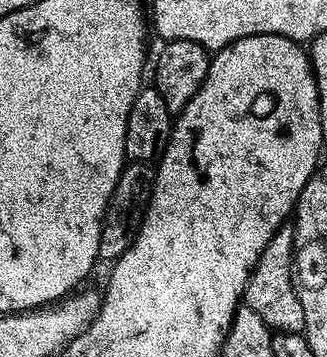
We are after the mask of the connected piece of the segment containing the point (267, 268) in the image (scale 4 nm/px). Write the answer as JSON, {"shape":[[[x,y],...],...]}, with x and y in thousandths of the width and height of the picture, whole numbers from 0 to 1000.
{"shape":[[[869,627],[865,636],[810,683],[810,706],[786,728],[761,784],[749,796],[740,854],[755,857],[835,930],[927,933],[933,919],[933,874],[920,866],[920,840],[908,840],[902,798],[890,782],[890,745],[902,734],[902,639],[899,630]]]}

